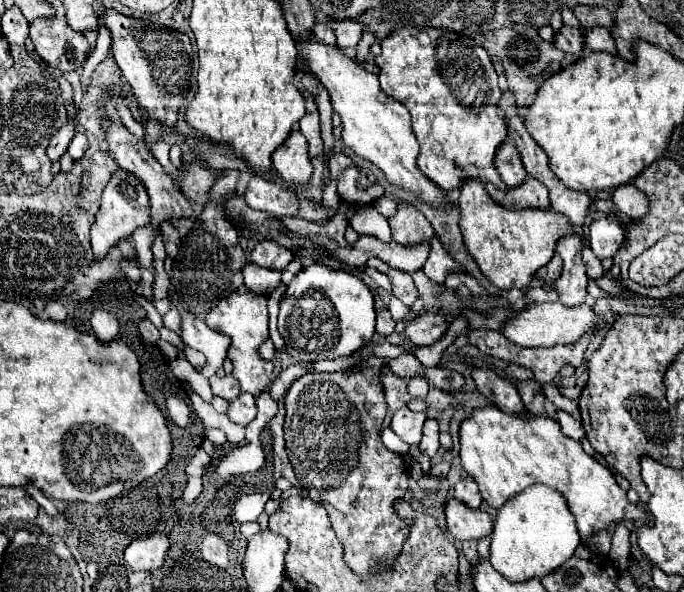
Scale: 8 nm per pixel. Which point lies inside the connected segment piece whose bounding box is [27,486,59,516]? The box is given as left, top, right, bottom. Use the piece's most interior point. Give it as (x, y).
(47, 505)

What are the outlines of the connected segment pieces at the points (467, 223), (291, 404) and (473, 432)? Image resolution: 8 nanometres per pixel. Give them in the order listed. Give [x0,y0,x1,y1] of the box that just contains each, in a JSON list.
[[459,180,563,290],[283,354,423,574],[459,406,647,540]]

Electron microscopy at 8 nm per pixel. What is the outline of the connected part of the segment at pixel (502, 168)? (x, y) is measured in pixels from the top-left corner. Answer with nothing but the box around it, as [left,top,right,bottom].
[495,142,527,188]

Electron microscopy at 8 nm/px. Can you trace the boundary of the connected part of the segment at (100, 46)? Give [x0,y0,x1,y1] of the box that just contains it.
[81,10,111,90]

